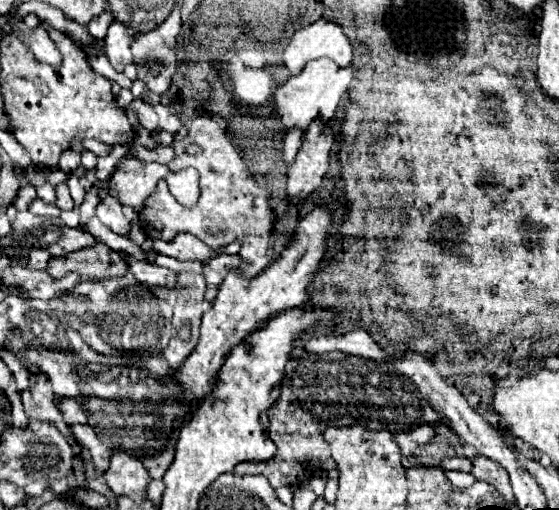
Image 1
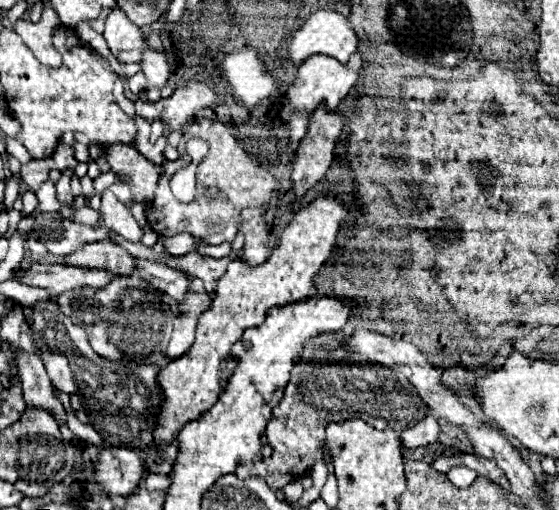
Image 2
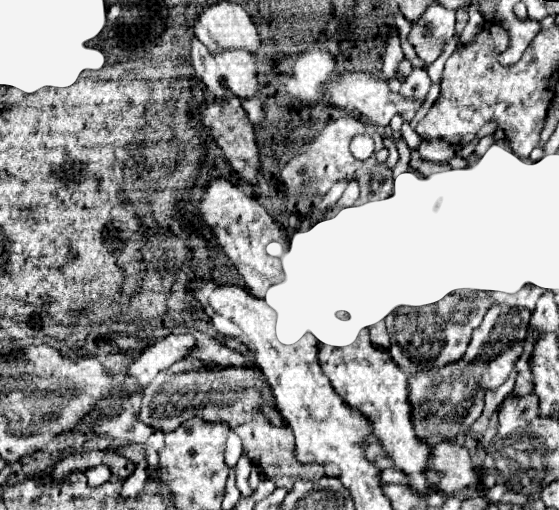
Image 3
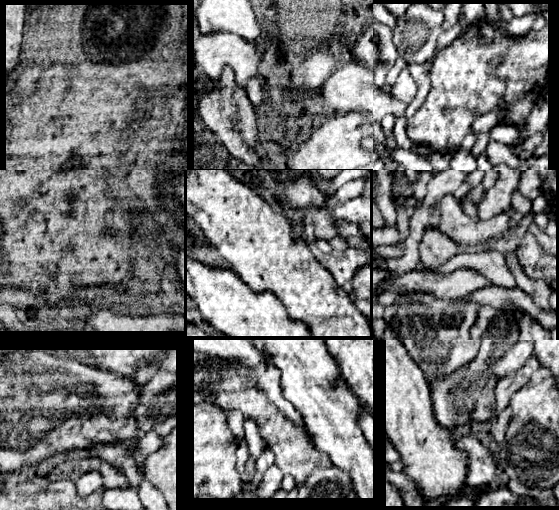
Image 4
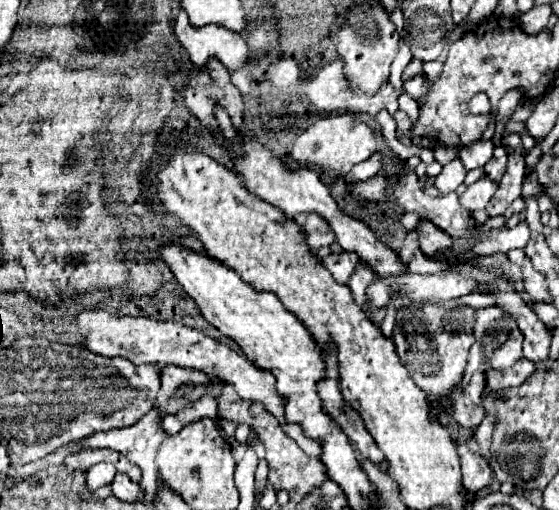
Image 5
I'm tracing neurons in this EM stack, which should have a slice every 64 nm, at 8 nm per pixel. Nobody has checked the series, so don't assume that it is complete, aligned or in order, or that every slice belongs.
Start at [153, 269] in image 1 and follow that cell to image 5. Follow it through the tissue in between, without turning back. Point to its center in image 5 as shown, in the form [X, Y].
[360, 277]

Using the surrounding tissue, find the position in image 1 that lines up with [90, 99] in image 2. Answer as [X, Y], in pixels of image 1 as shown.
[90, 99]

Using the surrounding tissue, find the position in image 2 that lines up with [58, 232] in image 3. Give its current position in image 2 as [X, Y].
[500, 232]

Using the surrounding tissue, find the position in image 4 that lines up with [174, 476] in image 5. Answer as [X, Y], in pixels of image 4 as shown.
[163, 486]

